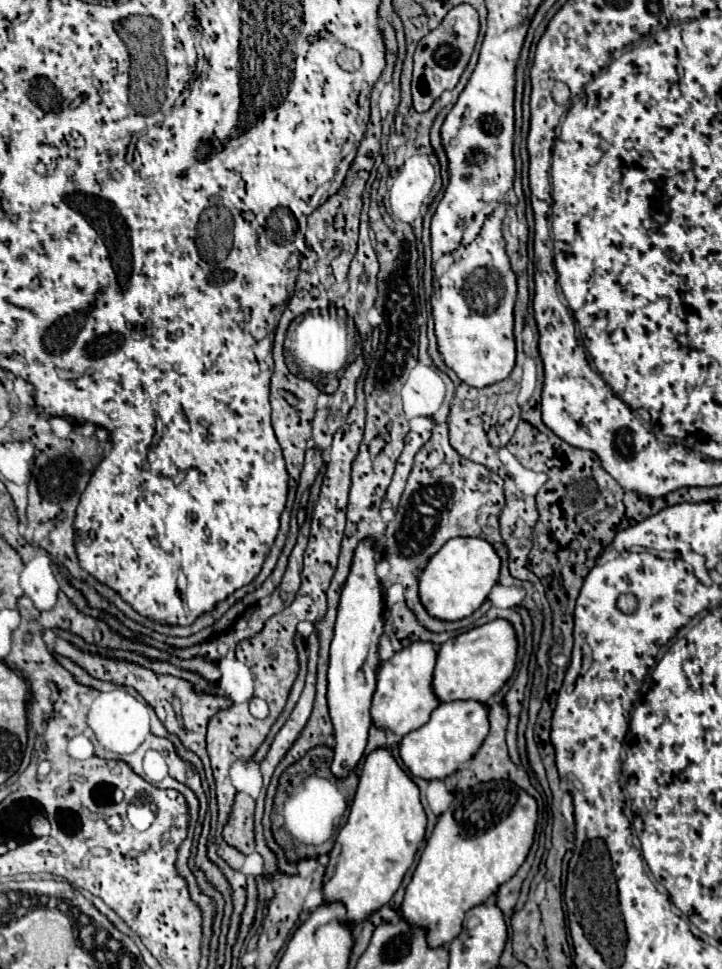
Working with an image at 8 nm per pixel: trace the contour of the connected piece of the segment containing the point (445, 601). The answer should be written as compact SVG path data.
M452 538L426 564L418 580L418 596L426 612L438 620L462 620L488 598L500 574L500 558L482 538Z

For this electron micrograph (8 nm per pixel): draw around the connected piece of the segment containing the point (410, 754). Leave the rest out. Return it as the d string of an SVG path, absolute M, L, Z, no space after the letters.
M456 700L440 704L422 728L402 738L400 758L412 772L412 776L424 780L444 780L446 776L454 774L460 764L468 762L478 752L486 736L488 736L488 712L484 704L474 700Z

